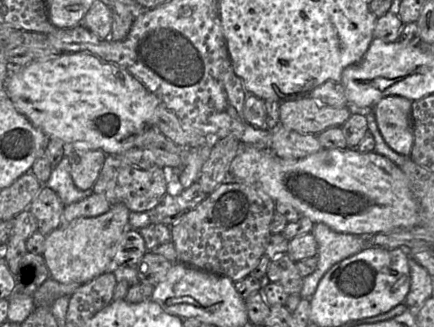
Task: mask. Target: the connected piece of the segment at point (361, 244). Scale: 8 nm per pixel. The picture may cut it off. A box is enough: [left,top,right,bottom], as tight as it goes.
[300,223,370,299]

